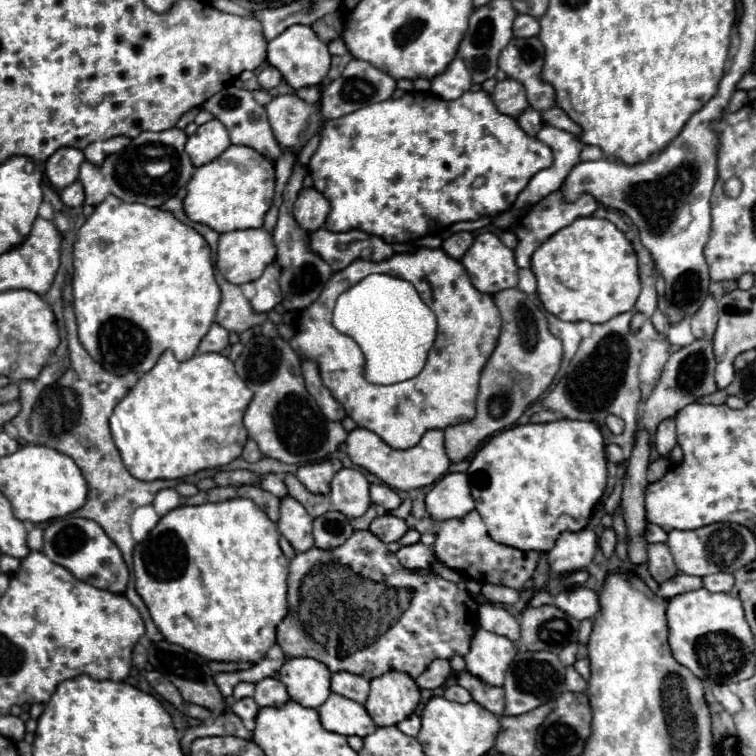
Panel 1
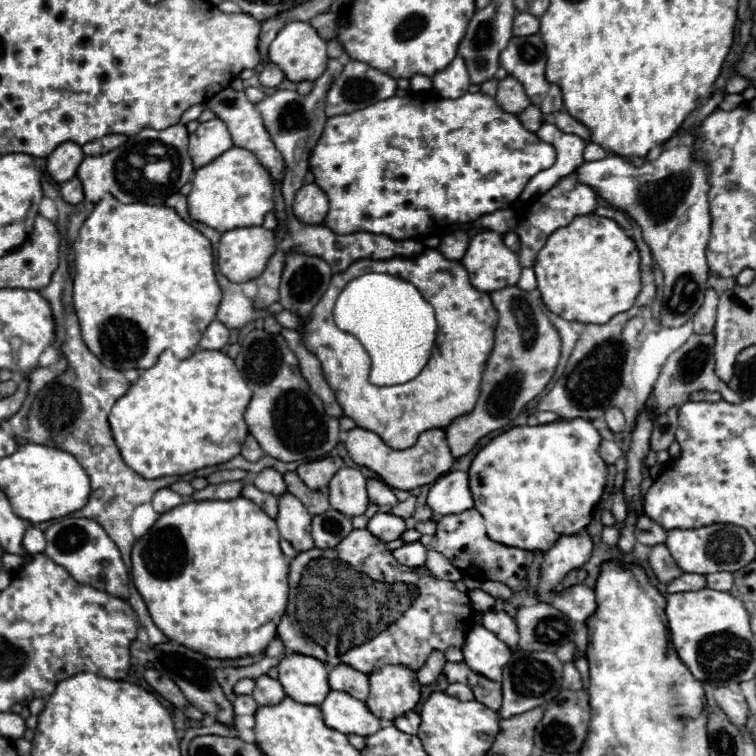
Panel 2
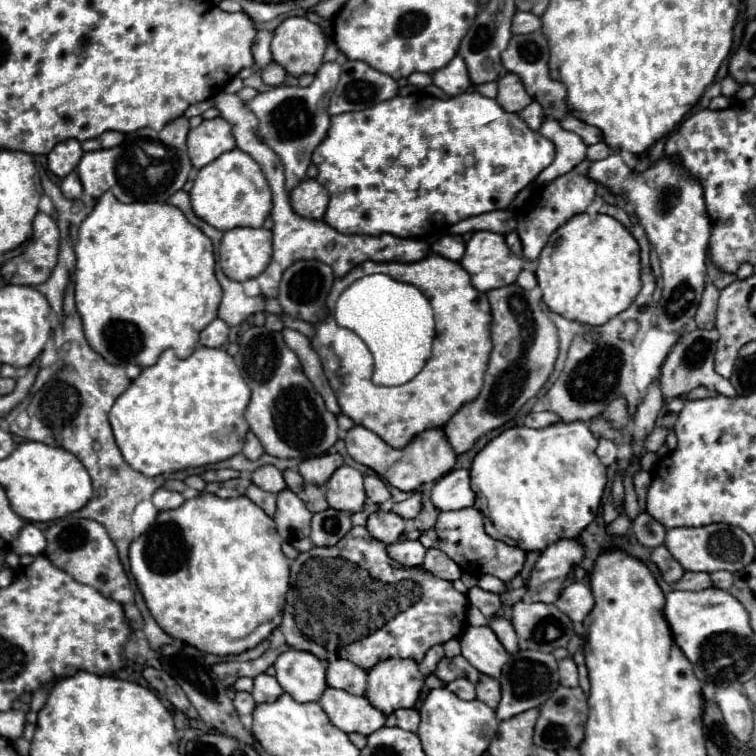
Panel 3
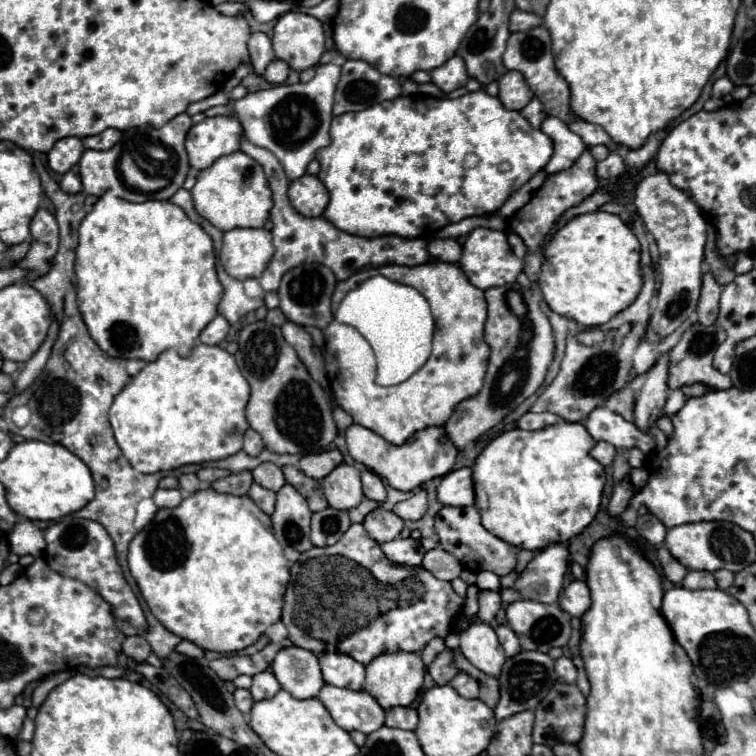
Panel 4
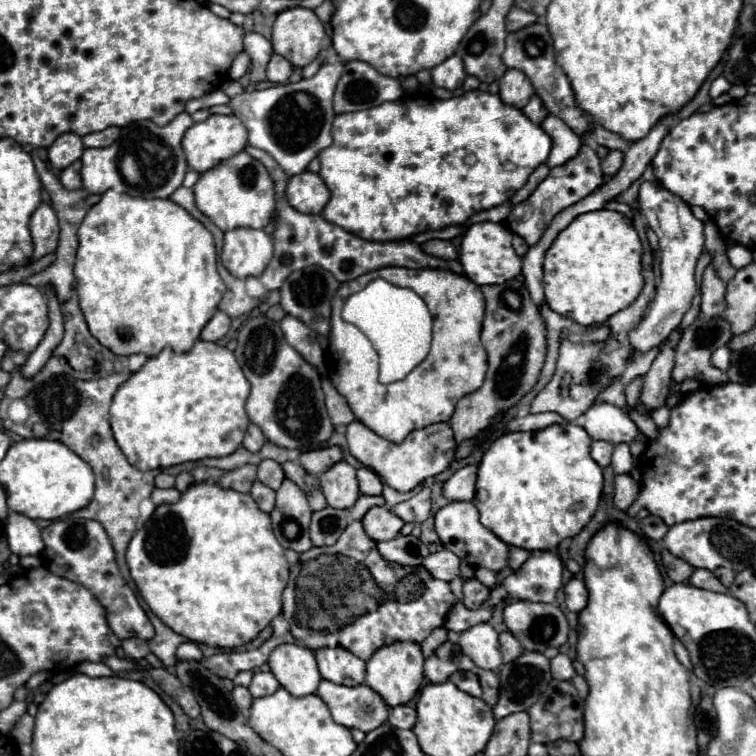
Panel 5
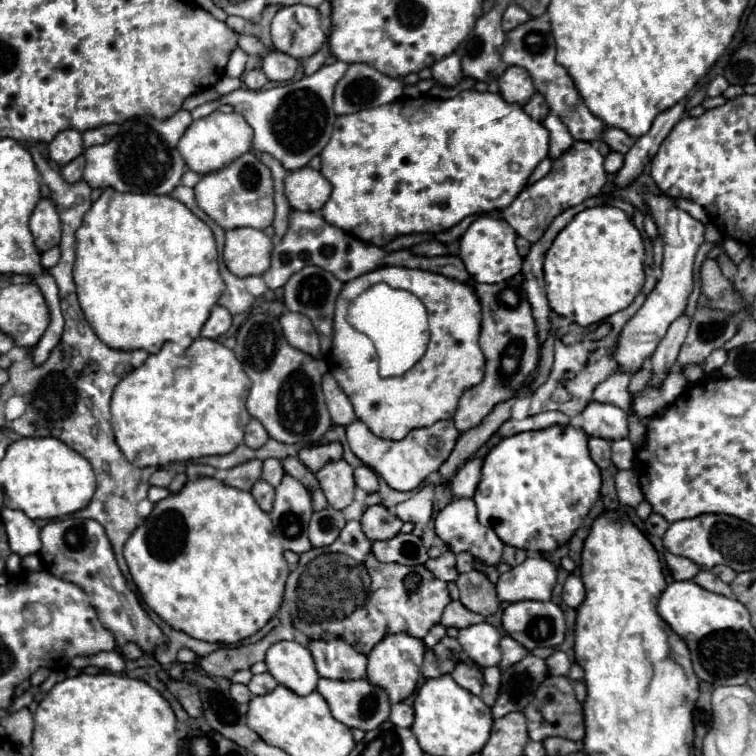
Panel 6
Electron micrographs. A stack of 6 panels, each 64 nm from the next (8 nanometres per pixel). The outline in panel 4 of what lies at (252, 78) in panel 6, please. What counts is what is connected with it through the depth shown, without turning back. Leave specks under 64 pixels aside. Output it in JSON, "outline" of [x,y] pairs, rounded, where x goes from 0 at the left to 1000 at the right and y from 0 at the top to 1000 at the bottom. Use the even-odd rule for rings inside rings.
{"outline":[[[336,42],[328,53],[328,66],[331,66],[331,79],[336,87],[339,98],[347,98],[354,87],[354,82],[362,79],[362,66],[357,48],[349,42]]]}

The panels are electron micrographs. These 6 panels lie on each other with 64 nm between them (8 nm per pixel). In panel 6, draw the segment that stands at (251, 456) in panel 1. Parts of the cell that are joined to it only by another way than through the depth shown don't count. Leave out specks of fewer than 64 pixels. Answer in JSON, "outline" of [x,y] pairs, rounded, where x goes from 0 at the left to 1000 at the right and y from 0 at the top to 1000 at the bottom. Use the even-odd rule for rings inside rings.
{"outline":[[[331,556],[331,561],[325,563],[325,577],[323,577],[323,587],[333,595],[349,590],[354,582],[354,571],[349,569],[349,563],[339,556]]]}

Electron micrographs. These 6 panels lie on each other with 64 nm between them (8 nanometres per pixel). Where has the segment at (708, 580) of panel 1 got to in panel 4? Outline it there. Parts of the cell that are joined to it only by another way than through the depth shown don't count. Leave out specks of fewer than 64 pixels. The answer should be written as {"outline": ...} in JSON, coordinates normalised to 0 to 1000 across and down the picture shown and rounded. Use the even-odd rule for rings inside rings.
{"outline":[[[947,754],[944,765],[950,770],[950,778],[955,778],[955,780],[963,780],[968,775],[968,770],[971,770],[971,759],[966,754]]]}

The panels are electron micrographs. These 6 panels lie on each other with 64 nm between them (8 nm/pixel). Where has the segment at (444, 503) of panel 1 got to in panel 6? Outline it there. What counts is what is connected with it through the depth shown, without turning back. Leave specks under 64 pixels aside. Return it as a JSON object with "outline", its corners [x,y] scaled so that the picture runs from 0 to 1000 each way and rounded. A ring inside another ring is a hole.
{"outline":[[[624,606],[619,608],[595,635],[595,651],[603,659],[624,659],[630,651],[630,643],[635,638],[635,619],[638,619],[638,608],[635,606]]]}

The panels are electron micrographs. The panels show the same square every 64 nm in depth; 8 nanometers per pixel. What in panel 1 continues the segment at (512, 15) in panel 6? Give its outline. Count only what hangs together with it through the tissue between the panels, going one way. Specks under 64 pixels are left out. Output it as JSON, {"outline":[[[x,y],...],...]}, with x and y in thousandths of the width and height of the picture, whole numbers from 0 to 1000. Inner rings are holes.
{"outline":[[[685,19],[680,26],[680,48],[683,50],[704,50],[712,48],[714,42],[714,32],[709,24],[698,21],[698,19]]]}

